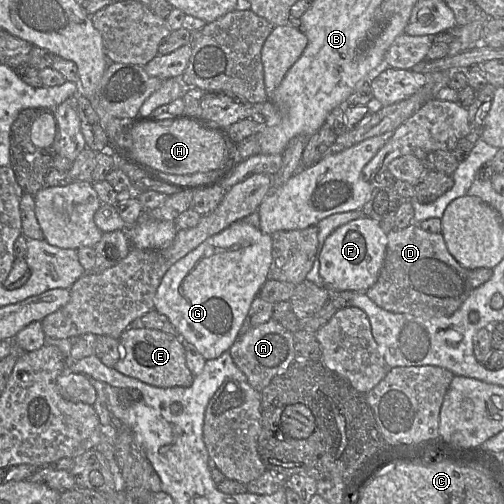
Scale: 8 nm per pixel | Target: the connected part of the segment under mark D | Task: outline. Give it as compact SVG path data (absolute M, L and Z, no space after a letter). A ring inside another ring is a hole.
M410 224L402 230L392 230L387 234L388 244L383 267L377 281L367 291L367 296L379 307L392 313L411 314L429 319L451 316L468 298L473 288L468 280L469 270L462 267L449 253L441 233L430 233Z

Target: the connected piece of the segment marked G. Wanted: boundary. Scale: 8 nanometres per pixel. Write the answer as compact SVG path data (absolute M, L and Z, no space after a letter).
M236 221L207 238L167 270L154 297L154 310L165 315L182 341L195 346L206 360L218 358L239 337L253 300L270 276L271 263L272 236L244 221Z

